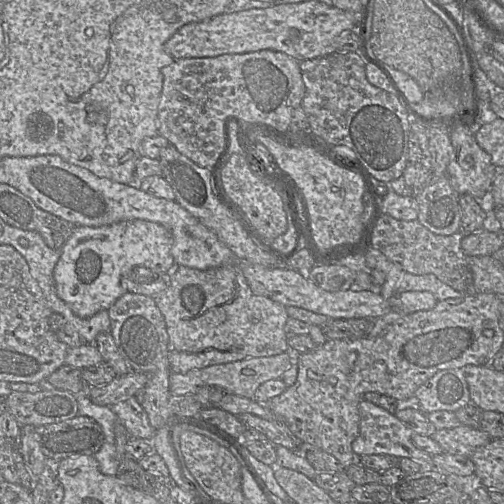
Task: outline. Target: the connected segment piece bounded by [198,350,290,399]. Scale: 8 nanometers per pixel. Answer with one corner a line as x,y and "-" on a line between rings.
289,350
267,357
250,357
234,362
207,366
198,371
205,385
223,388
226,393
253,399
256,389
264,382
280,379
290,366

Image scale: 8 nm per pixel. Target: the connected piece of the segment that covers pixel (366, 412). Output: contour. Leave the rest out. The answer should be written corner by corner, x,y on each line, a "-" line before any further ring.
362,399
358,405
359,433
352,442
352,450
355,458
363,455
386,454
398,458
415,460
422,466
422,470
435,470
432,457
425,451
417,448
412,442
413,431
405,426
395,414

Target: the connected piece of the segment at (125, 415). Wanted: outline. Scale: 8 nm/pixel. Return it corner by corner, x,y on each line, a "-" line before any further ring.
135,396
111,405
110,409
117,415
130,436
151,442
155,430

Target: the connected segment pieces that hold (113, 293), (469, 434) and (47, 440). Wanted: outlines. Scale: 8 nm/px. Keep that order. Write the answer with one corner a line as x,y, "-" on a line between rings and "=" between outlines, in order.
135,219
111,225
89,227
76,226
73,234
61,250
61,256
54,269
57,295
81,318
89,318
101,310
108,310
115,301
128,292
135,292
131,286
131,271
136,266
144,266
155,273
170,273
176,267
171,248
173,236
163,225
=
465,425
436,430
431,437
440,445
443,453
467,457
491,440
491,437
479,428
=
77,415
36,428
43,455
58,461
79,455
94,455
105,438
101,426
88,416

